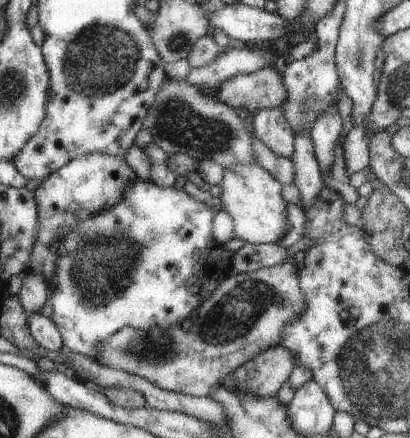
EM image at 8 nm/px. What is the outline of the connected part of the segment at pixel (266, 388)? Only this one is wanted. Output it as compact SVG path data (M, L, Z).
M281 345L273 346L237 368L220 384L230 390L241 388L258 396L275 396L281 385L288 381L296 363L297 358L292 351Z

